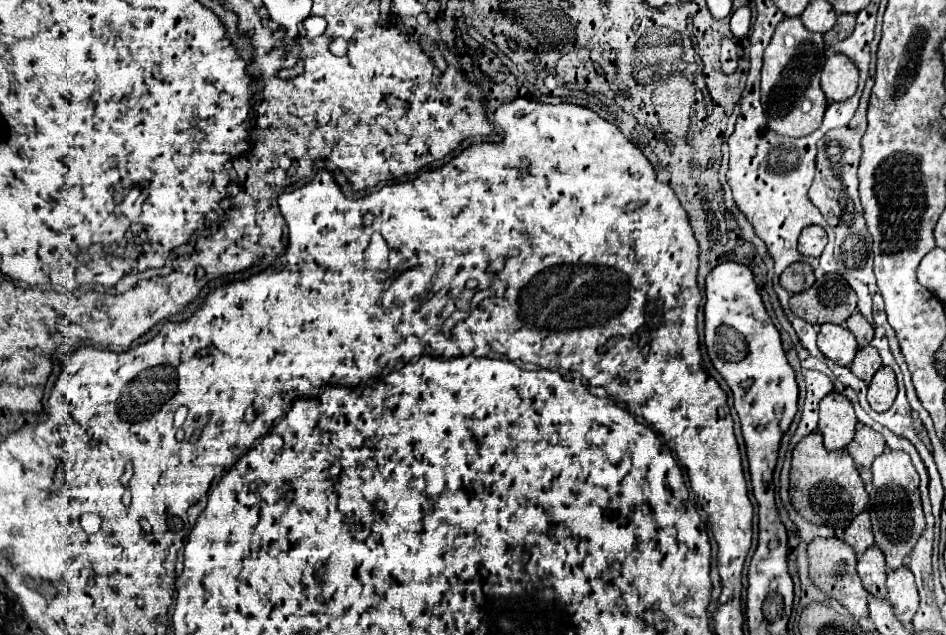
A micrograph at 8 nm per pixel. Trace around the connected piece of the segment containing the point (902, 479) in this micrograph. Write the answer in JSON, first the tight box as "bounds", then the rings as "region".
{"bounds":[868,450,926,570],"region":[[[886,450],[882,456],[874,460],[872,474],[874,480],[872,480],[868,512],[872,518],[874,538],[886,556],[888,568],[896,570],[904,564],[904,558],[912,552],[926,524],[920,504],[920,492],[918,492],[918,472],[914,470],[910,456],[906,452]]]}

